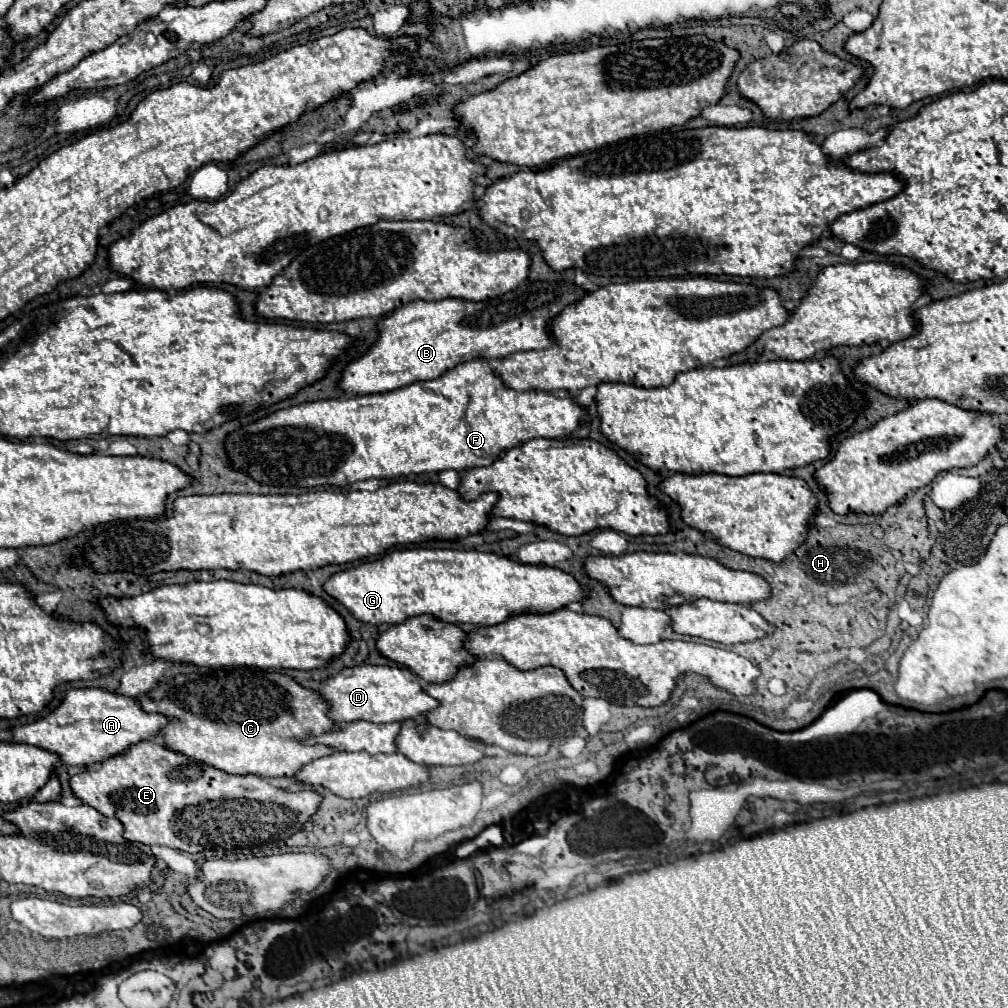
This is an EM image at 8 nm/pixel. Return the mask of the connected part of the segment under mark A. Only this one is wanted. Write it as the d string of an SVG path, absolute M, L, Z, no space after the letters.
M76 688L64 694L64 700L48 716L38 718L30 724L10 728L12 742L38 746L60 756L60 762L70 766L98 764L110 756L124 752L128 746L148 740L158 734L168 718L162 714L148 714L140 710L138 702L128 696L112 694L100 688Z

